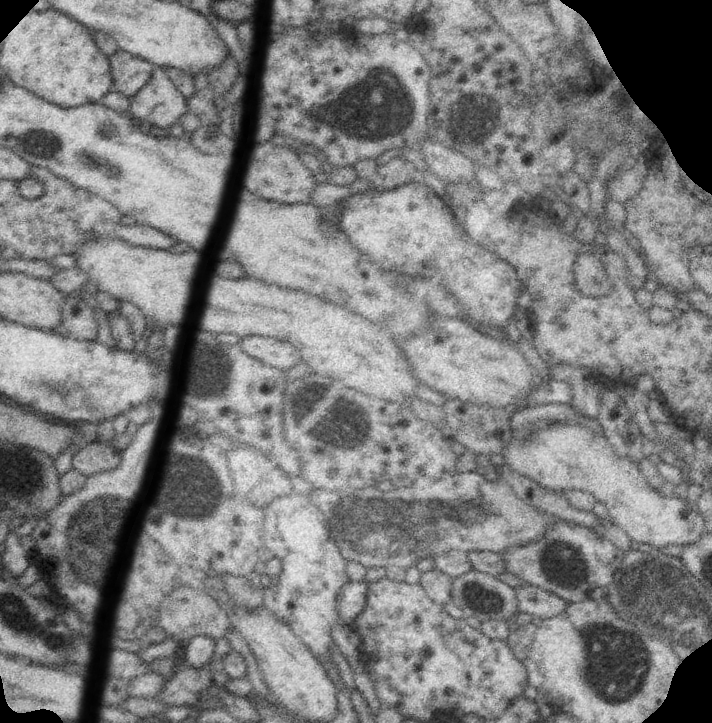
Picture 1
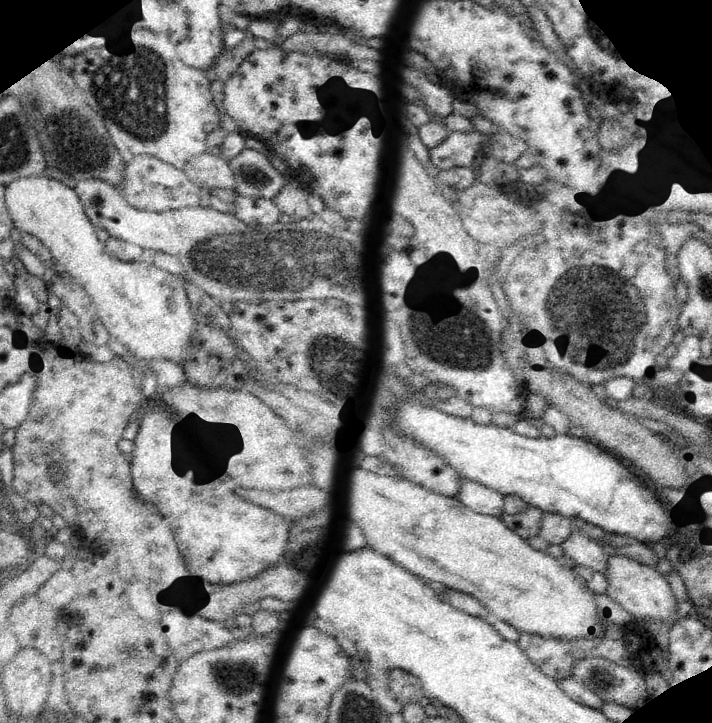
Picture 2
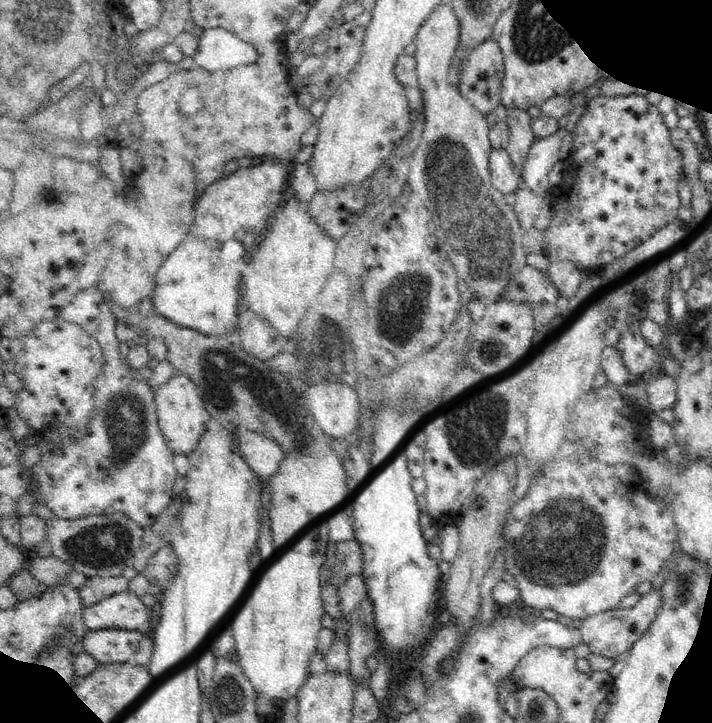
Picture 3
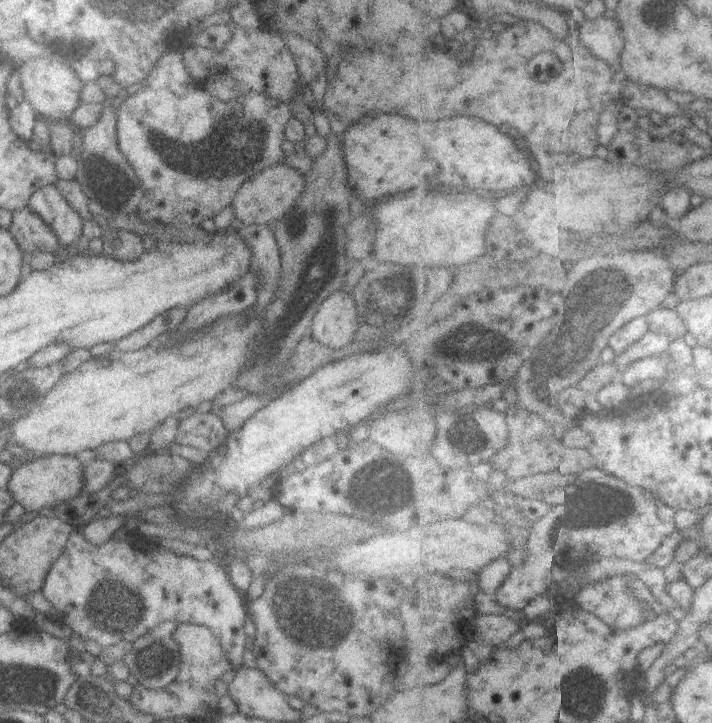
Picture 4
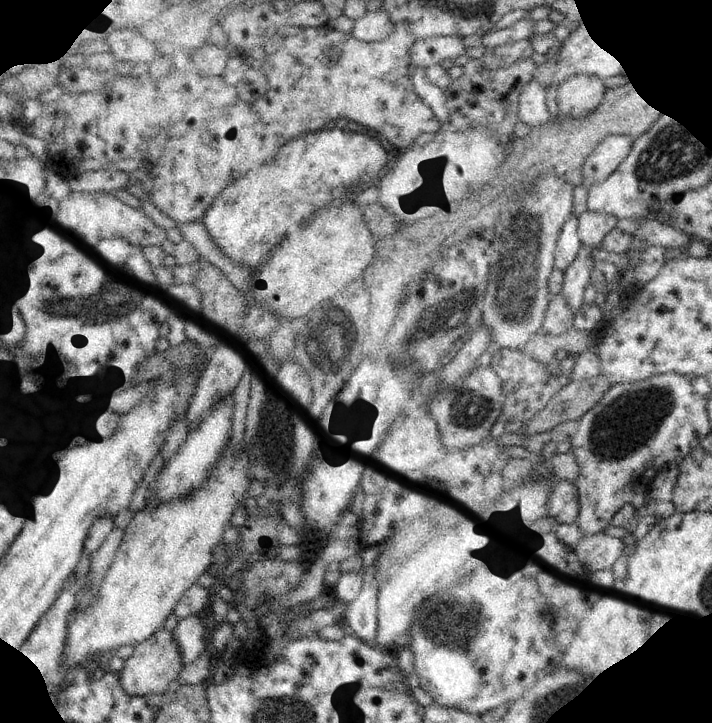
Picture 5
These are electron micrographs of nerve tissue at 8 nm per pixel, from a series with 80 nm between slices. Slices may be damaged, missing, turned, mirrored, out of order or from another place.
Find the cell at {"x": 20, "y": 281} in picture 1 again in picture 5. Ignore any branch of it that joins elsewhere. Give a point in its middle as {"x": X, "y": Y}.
{"x": 154, "y": 664}

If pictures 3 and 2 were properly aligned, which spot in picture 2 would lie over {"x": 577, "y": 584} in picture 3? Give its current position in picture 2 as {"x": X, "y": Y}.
{"x": 642, "y": 320}

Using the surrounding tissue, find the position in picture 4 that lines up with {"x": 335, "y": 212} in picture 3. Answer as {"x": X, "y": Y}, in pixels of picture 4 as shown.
{"x": 511, "y": 244}

